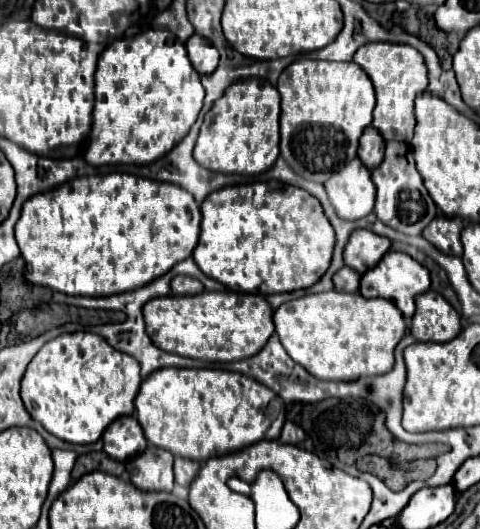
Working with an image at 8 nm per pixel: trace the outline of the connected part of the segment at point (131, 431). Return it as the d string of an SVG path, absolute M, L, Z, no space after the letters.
M123 416L111 422L103 434L105 452L119 462L129 462L137 458L147 448L147 440L135 416Z

